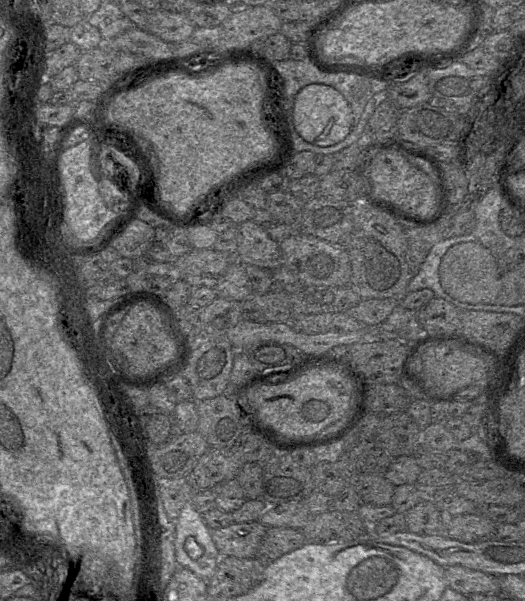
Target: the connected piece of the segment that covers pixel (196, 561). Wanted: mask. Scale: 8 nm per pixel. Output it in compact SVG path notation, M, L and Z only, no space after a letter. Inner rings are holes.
M191 501L181 509L175 520L174 554L178 568L188 569L197 577L207 581L213 576L221 556L202 515L193 508Z

